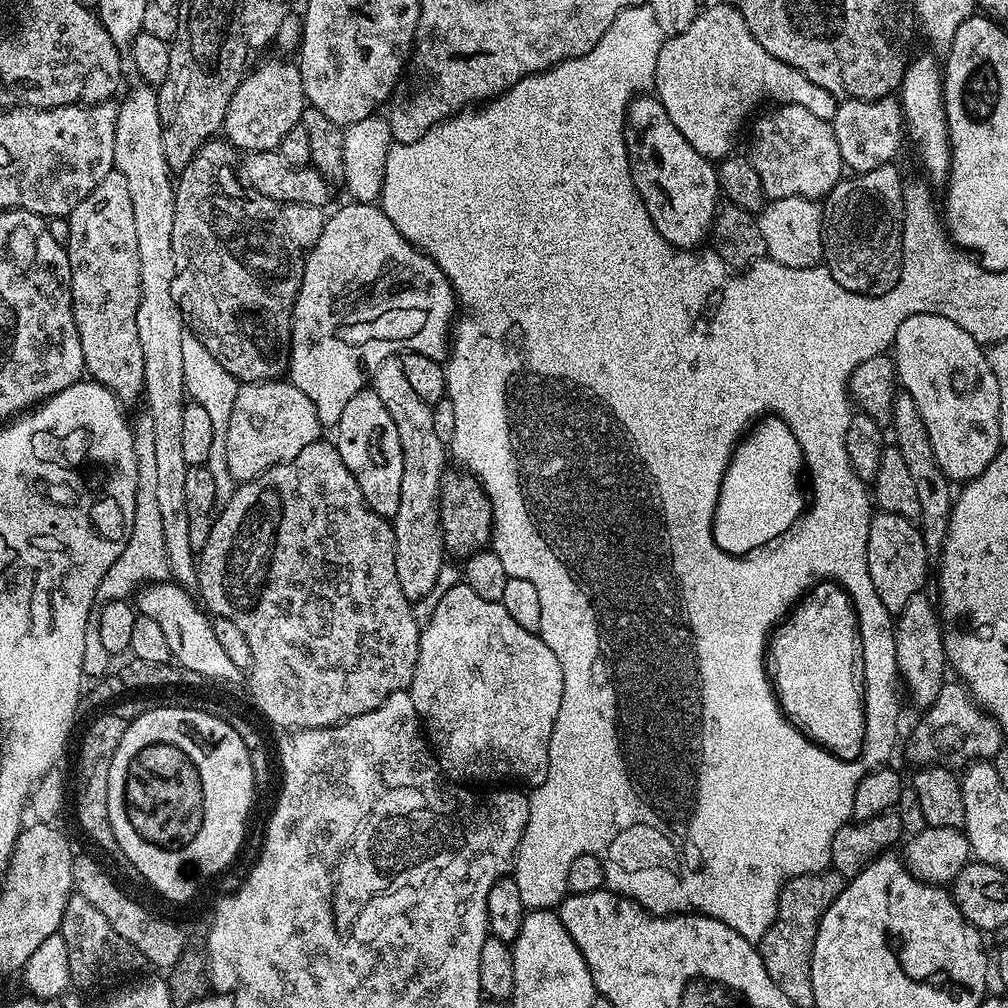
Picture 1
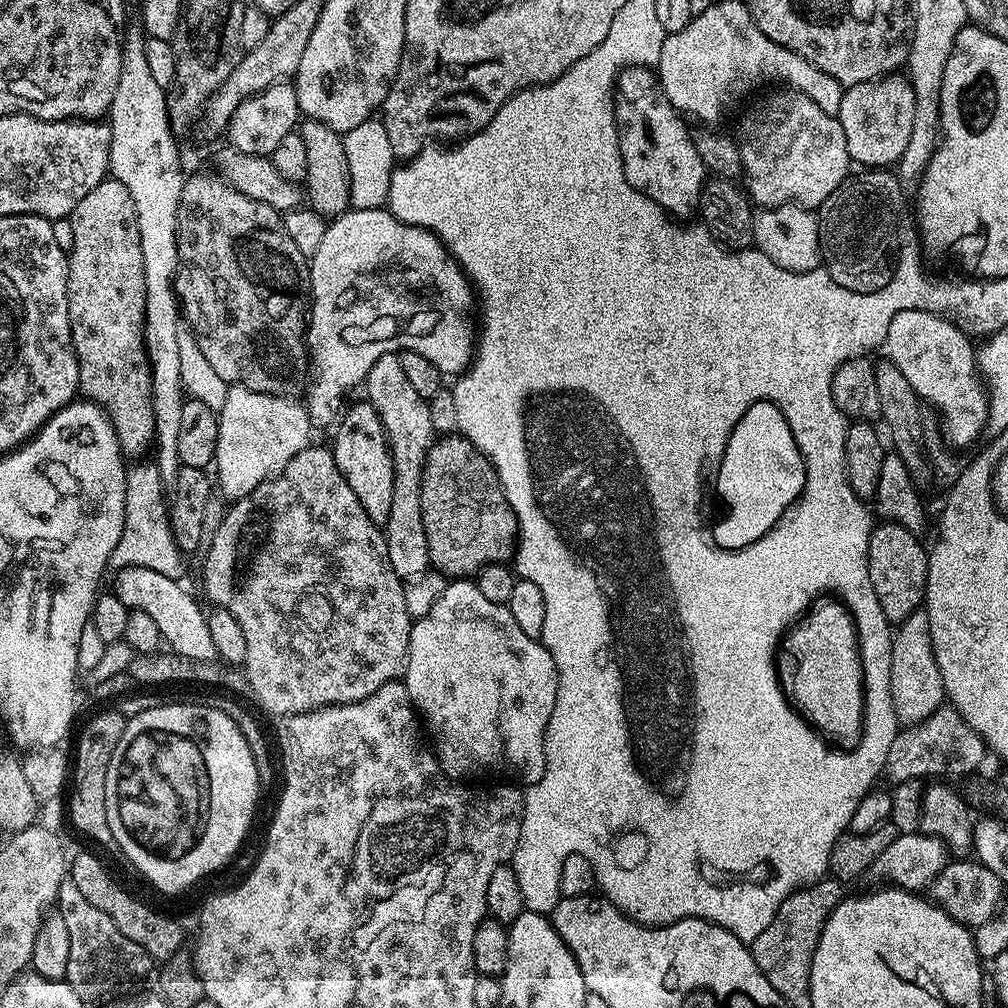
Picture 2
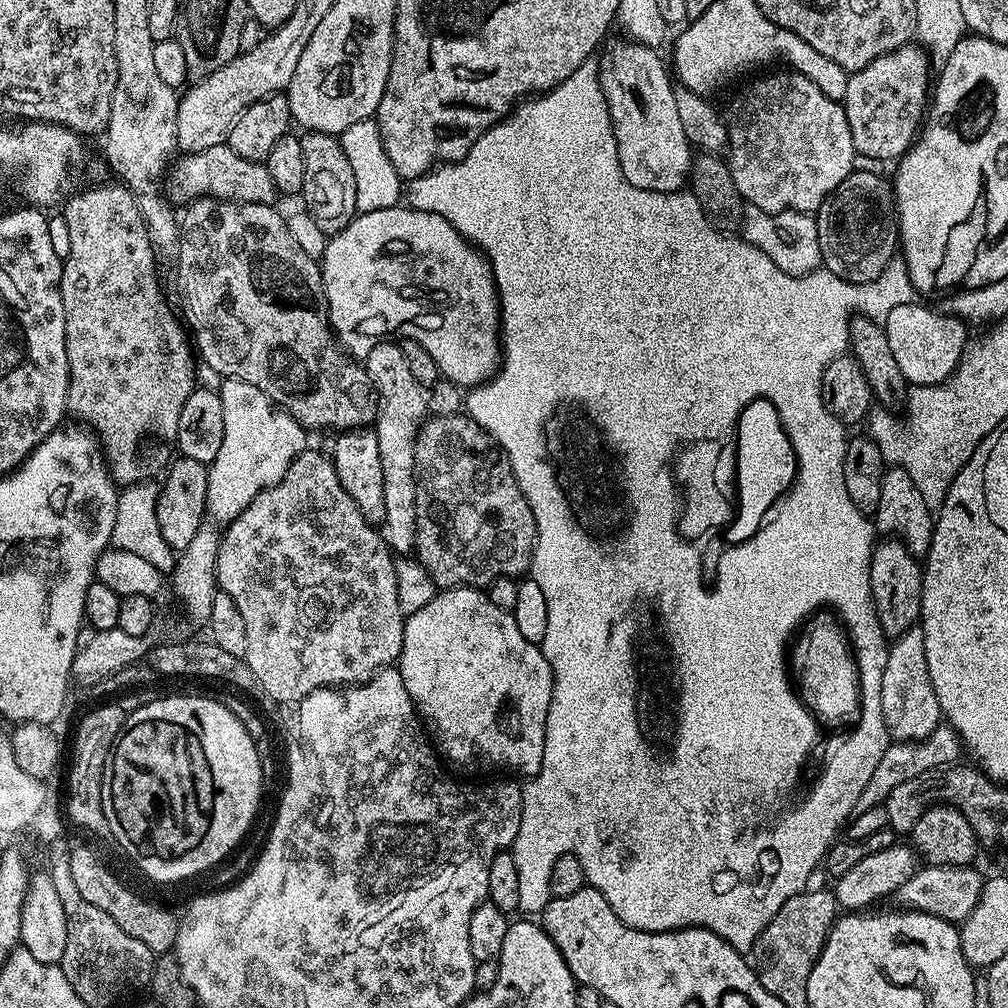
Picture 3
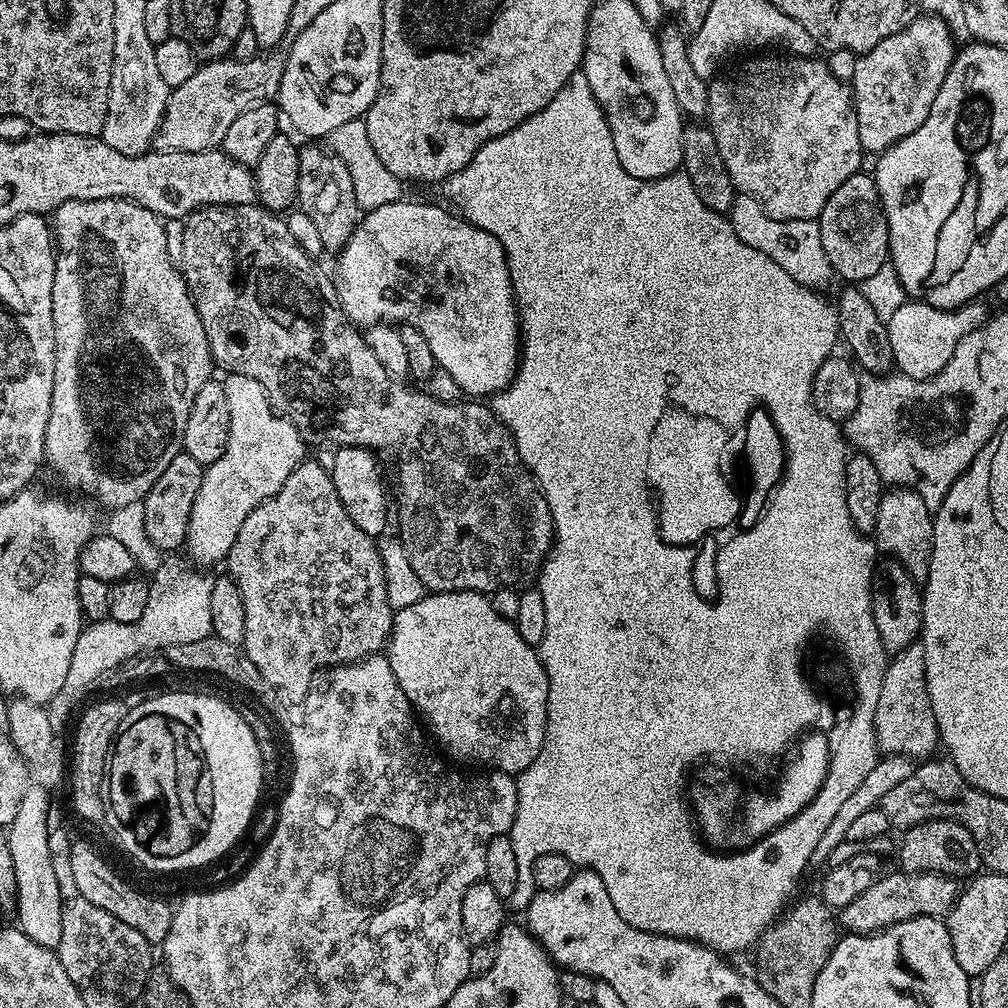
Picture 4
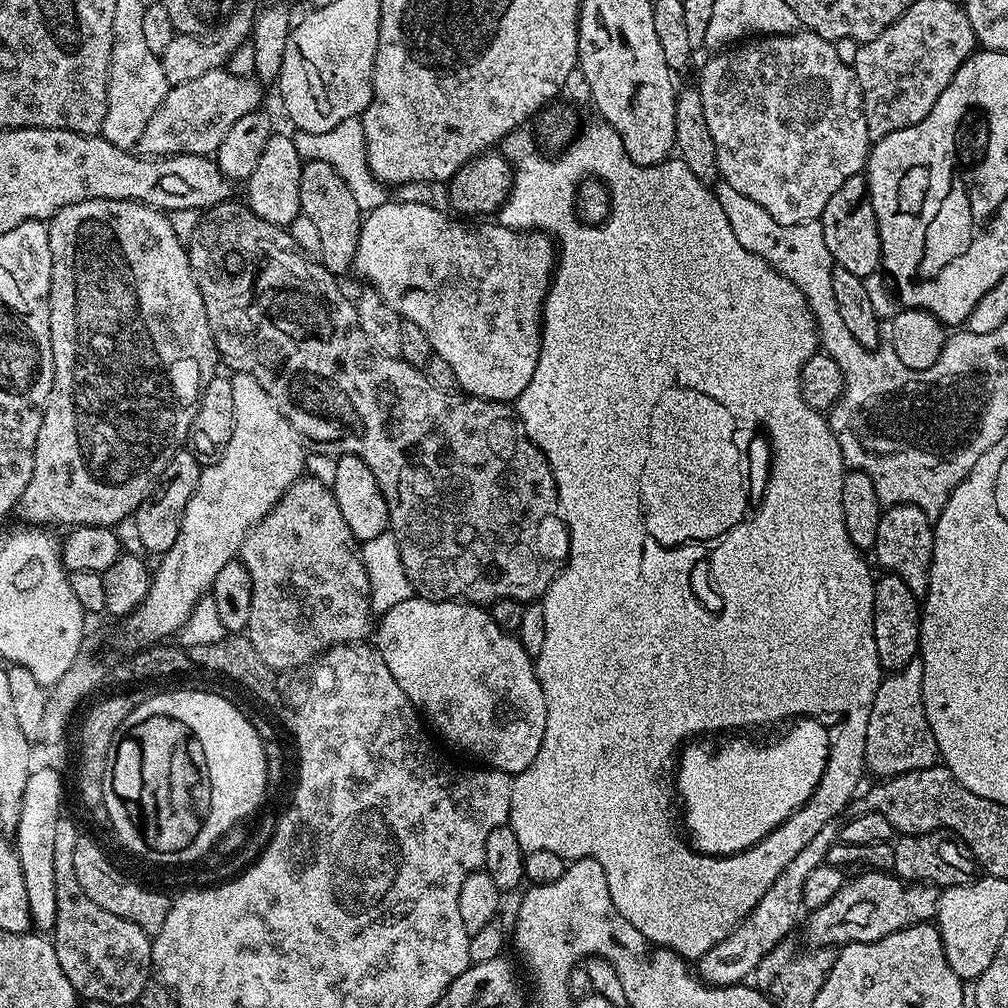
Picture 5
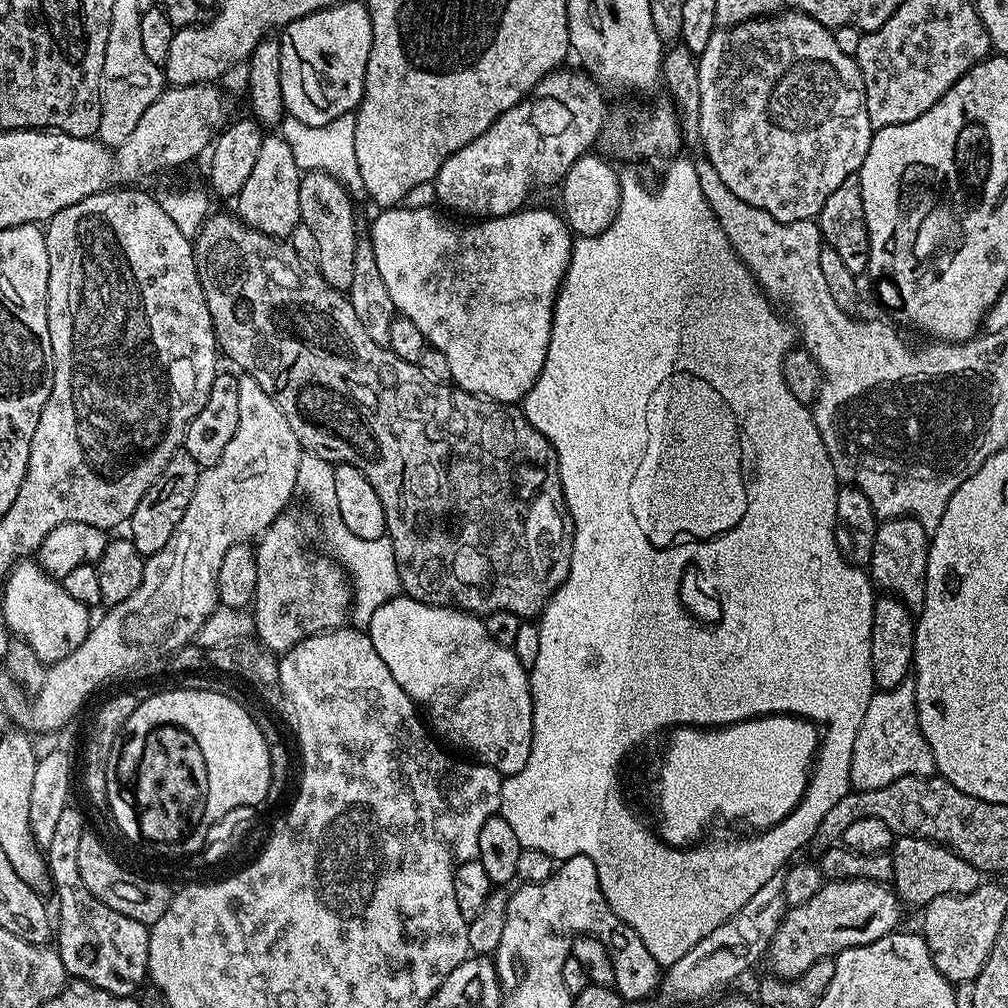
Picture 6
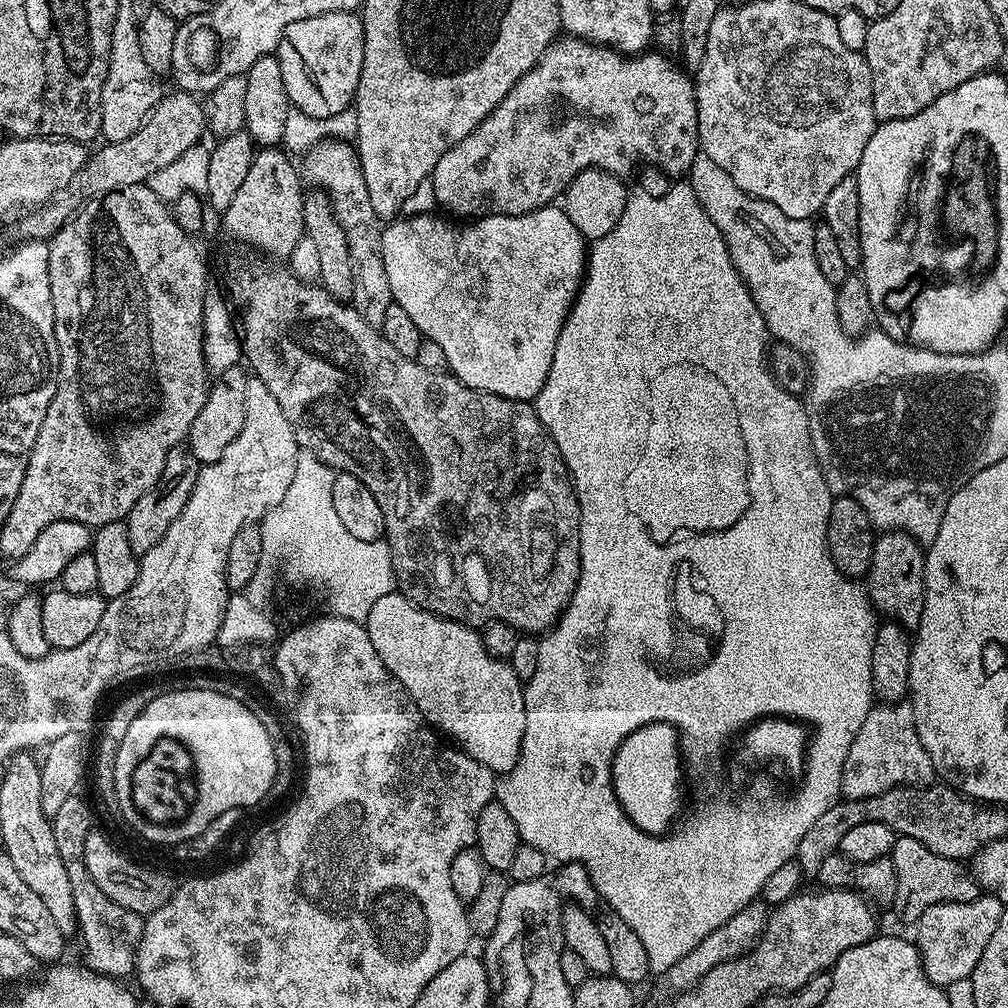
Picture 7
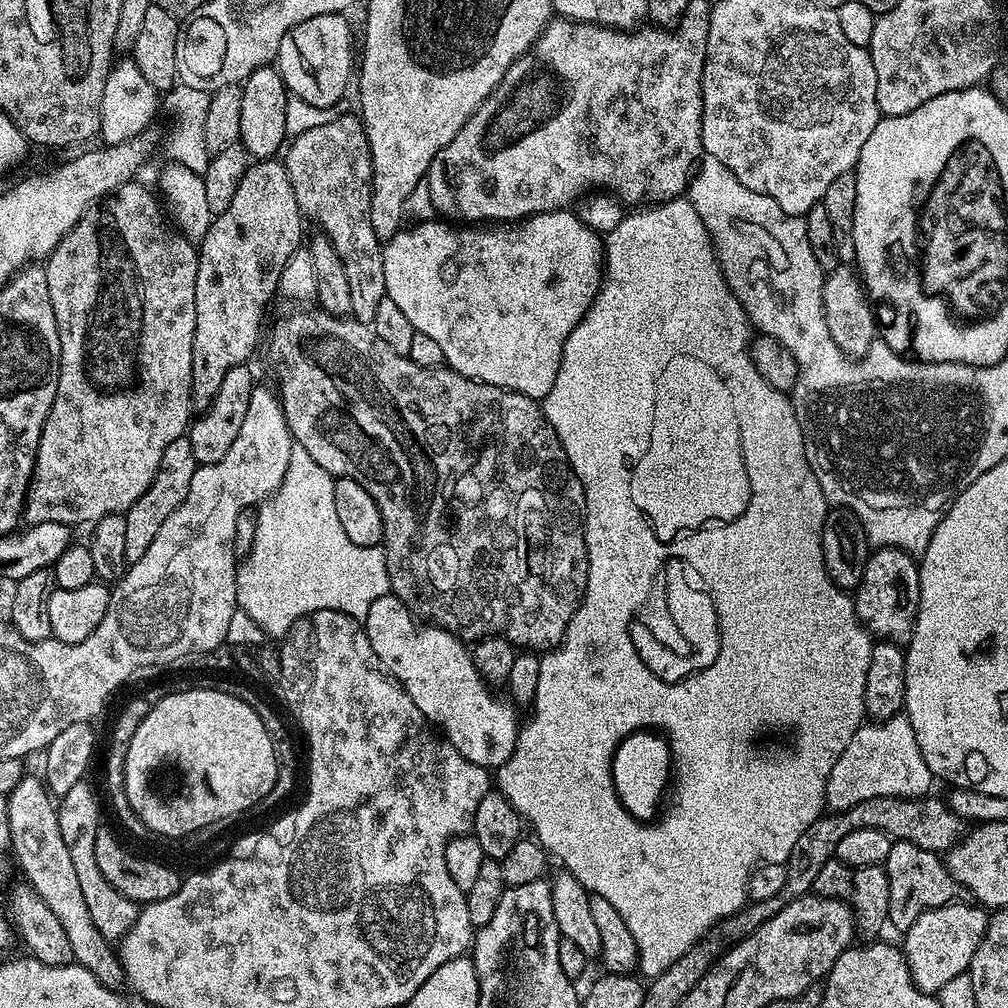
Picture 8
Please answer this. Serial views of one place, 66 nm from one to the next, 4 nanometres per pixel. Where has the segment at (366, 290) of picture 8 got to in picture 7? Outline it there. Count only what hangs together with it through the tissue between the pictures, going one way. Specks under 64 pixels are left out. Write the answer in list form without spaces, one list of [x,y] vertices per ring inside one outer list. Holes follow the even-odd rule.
[[[323,140],[303,153],[302,160],[303,183],[328,197],[346,234],[346,242],[350,246],[350,266],[354,270],[354,294],[350,303],[371,328],[379,329],[386,315],[386,306],[394,301],[382,254],[382,221],[378,214],[374,214],[374,206],[370,206],[370,190],[366,190],[360,155],[348,140]]]

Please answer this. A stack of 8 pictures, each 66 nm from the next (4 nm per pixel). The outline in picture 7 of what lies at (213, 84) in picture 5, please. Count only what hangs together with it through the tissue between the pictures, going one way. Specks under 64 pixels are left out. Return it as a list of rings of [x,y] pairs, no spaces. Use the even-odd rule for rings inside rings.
[[[172,90],[172,93],[161,95],[160,101],[154,106],[154,110],[151,114],[148,115],[147,118],[144,119],[144,125],[140,127],[134,134],[130,134],[130,138],[122,138],[122,142],[104,142],[101,143],[101,148],[97,150],[97,152],[93,151],[91,155],[88,157],[87,164],[84,165],[84,171],[82,173],[82,181],[84,180],[84,184],[86,187],[92,191],[92,194],[103,194],[105,192],[117,192],[120,188],[125,188],[126,186],[134,186],[135,184],[145,183],[145,180],[150,178],[150,174],[154,174],[155,171],[162,170],[163,167],[170,166],[172,162],[176,159],[181,158],[182,156],[186,156],[187,151],[190,150],[191,147],[199,145],[201,143],[202,138],[200,135],[205,135],[206,132],[206,108],[203,103],[200,104],[195,95],[190,92],[181,92],[179,90]]]

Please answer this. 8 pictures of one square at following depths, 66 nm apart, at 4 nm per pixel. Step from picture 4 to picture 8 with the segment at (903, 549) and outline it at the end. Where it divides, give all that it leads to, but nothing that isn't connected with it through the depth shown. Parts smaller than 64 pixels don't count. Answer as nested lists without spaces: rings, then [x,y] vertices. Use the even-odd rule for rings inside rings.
[[[876,548],[869,555],[860,584],[854,589],[856,613],[873,637],[901,646],[914,634],[920,597],[920,566],[917,557],[901,548]]]

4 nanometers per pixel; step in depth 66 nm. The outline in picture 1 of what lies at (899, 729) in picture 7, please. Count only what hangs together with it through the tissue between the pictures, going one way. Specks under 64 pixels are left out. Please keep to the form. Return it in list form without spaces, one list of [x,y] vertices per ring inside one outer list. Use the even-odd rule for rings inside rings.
[[[921,594],[910,598],[906,606],[895,617],[896,629],[896,670],[899,679],[908,687],[908,696],[917,704],[920,710],[929,708],[938,698],[938,690],[946,683],[946,661],[944,659],[944,634],[942,617],[937,605],[928,597]]]

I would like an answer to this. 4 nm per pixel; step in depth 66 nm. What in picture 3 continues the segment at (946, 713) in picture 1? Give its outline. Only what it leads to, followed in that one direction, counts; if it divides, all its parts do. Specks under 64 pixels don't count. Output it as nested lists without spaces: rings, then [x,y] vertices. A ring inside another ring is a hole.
[[[941,722],[933,732],[921,740],[902,740],[889,743],[886,754],[882,754],[882,759],[874,770],[870,782],[862,789],[858,802],[854,802],[852,816],[862,814],[862,810],[870,810],[870,806],[878,806],[890,798],[890,793],[898,786],[918,778],[918,774],[926,774],[935,768],[949,767],[961,759],[962,745],[960,735],[946,722]]]

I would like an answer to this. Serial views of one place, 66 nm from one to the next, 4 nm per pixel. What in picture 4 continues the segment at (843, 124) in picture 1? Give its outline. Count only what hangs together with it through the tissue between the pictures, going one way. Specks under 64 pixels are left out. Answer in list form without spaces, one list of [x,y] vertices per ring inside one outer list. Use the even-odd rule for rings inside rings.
[[[921,14],[910,26],[884,38],[874,50],[857,59],[850,87],[852,101],[856,103],[858,138],[865,153],[885,152],[926,122],[926,114],[930,114],[930,106],[934,106],[934,98],[938,98],[938,90],[942,90],[942,82],[946,82],[946,74],[956,57],[955,39],[941,16]]]

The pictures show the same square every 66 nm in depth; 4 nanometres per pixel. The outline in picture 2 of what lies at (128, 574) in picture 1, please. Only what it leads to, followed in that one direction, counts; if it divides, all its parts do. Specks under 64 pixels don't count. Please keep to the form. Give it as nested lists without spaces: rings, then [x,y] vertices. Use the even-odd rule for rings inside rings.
[[[136,462],[133,463],[136,465],[129,467],[126,488],[126,518],[123,522],[122,536],[108,559],[108,567],[111,571],[117,572],[129,568],[130,565],[142,566],[144,569],[155,570],[168,578],[181,581],[184,578],[184,562],[182,560],[184,556],[177,546],[176,539],[173,538],[166,486],[161,482],[161,475],[158,474],[155,463],[140,463],[144,462]]]

